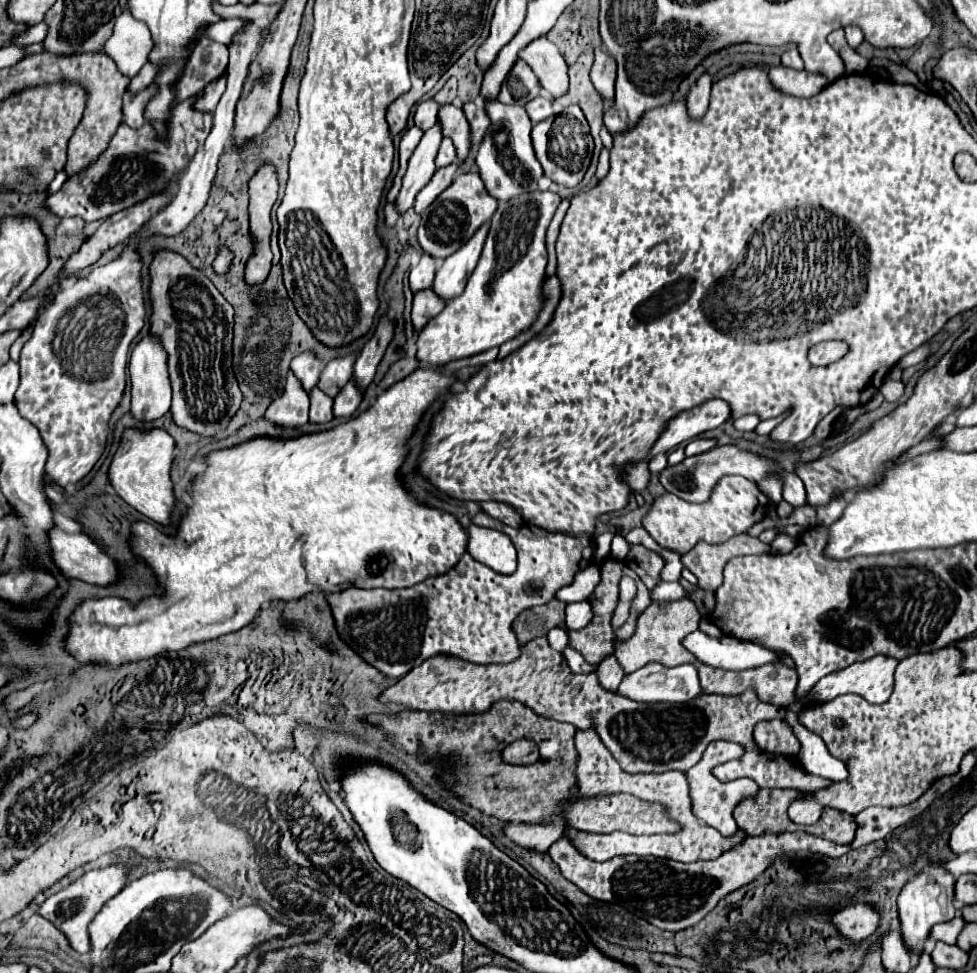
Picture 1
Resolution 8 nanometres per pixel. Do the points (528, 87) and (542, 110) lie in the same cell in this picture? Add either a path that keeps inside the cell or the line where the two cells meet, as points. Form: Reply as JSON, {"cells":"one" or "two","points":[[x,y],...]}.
{"cells":"two","points":[[524,107],[528,102],[530,102],[530,100],[534,100],[534,98],[537,98],[539,95],[543,94]]}

